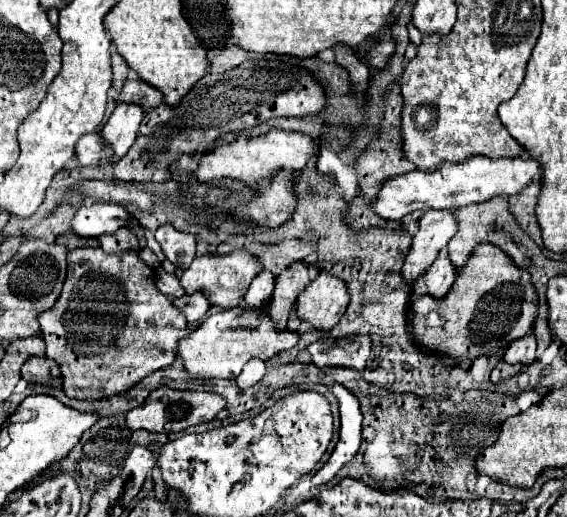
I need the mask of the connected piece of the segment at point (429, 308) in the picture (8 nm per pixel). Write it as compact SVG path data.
M481 245L477 249L481 251L467 263L467 267L461 269L461 273L457 273L457 279L445 299L437 301L431 295L417 295L411 299L411 327L415 341L431 353L451 357L457 361L457 365L465 367L471 365L477 357L501 355L501 345L509 347L513 341L529 335L537 315L537 293L531 283L531 275L519 267L513 267L513 261L493 245Z

